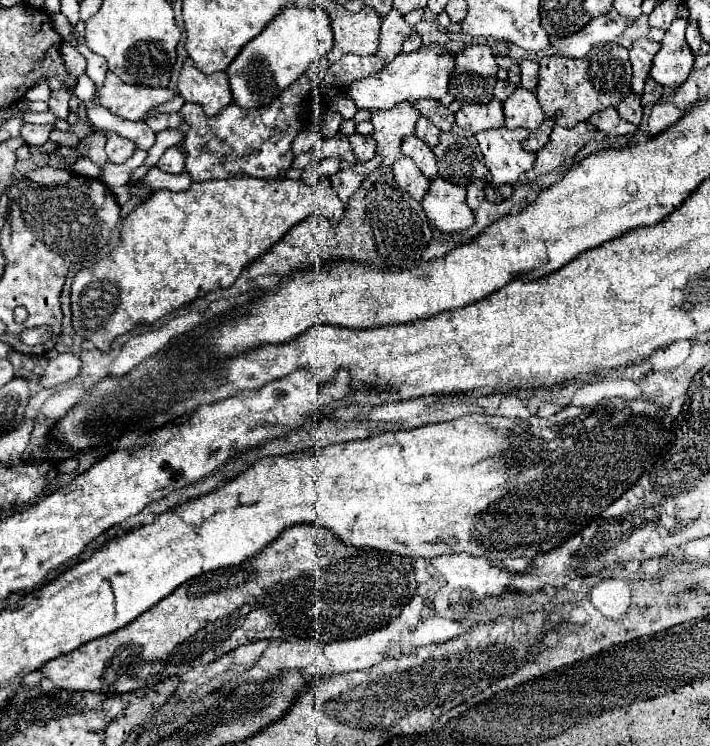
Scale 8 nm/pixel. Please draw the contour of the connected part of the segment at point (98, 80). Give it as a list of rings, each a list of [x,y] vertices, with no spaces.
[[[78,36],[76,38],[78,42],[76,42],[76,50],[86,58],[86,62],[88,62],[88,70],[86,70],[86,74],[88,74],[88,78],[94,82],[94,86],[96,86],[96,96],[94,96],[94,102],[96,104],[100,104],[100,86],[102,86],[102,82],[104,82],[104,76],[106,76],[106,72],[108,72],[108,66],[106,66],[106,60],[104,58],[100,58],[98,54],[94,54],[90,48],[88,48],[88,44],[84,42],[84,38],[82,36]]]

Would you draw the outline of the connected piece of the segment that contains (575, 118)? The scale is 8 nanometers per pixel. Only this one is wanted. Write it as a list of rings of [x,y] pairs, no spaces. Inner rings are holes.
[[[616,42],[596,46],[586,58],[566,58],[550,56],[540,60],[538,102],[548,118],[556,118],[560,126],[572,128],[574,124],[588,120],[594,112],[600,112],[610,106],[618,106],[626,94],[630,94],[632,68],[628,60],[628,50]]]

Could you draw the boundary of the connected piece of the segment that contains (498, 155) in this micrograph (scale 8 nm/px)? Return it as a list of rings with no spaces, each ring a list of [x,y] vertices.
[[[496,128],[484,130],[476,136],[480,144],[480,152],[484,154],[484,162],[492,174],[494,186],[516,184],[520,174],[528,172],[536,160],[536,154],[526,152],[522,148],[522,138],[528,136],[528,130],[516,128]]]

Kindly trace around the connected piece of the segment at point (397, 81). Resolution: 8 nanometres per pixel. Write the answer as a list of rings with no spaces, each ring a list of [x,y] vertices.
[[[428,44],[428,46],[420,46],[410,54],[400,52],[380,72],[370,74],[368,78],[362,78],[362,80],[354,80],[348,88],[348,94],[350,98],[354,98],[358,108],[366,108],[366,110],[392,108],[396,102],[402,102],[402,100],[410,100],[410,102],[416,102],[420,98],[438,100],[448,90],[448,78],[452,70],[454,70],[454,54],[450,54],[440,44]]]

